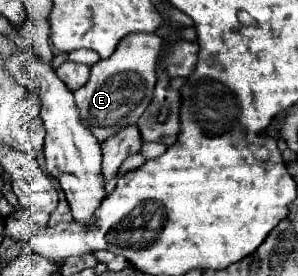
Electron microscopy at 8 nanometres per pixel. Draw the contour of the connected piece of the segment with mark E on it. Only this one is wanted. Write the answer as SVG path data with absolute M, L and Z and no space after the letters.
M129 34L123 40L111 58L101 60L91 66L91 76L85 86L75 90L75 102L81 112L83 124L97 136L105 140L111 134L123 130L127 124L135 124L151 102L155 88L155 66L161 52L163 38L157 34Z

